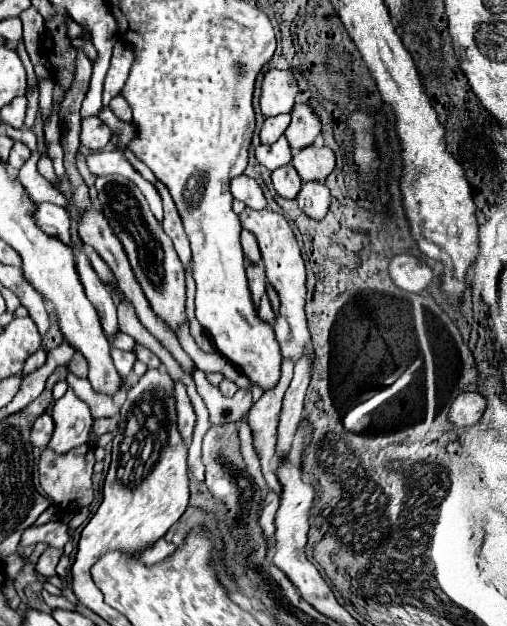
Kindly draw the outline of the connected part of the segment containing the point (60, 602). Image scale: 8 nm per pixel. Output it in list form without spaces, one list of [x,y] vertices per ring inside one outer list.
[[[42,591],[42,599],[52,607],[52,609],[74,609],[76,605],[70,603],[66,597],[56,597],[56,595],[50,595],[48,591]]]

